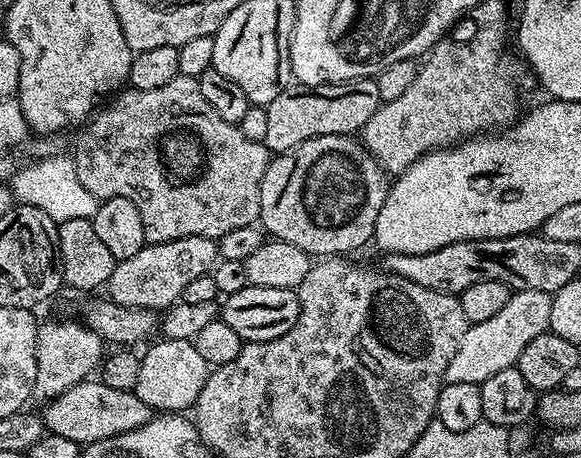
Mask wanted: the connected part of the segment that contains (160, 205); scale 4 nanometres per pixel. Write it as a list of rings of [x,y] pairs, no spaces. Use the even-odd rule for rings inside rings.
[[[179,75],[176,79],[172,79],[172,83],[164,83],[164,87],[156,87],[156,91],[140,91],[133,87],[123,88],[109,104],[99,108],[93,114],[92,120],[86,127],[86,134],[74,149],[72,171],[76,175],[76,179],[84,187],[84,191],[90,191],[99,199],[107,197],[132,199],[132,203],[136,203],[136,211],[140,211],[140,219],[144,223],[146,244],[159,245],[185,237],[213,237],[217,239],[228,231],[233,231],[236,227],[248,227],[259,220],[260,183],[264,179],[264,171],[270,166],[272,154],[263,142],[248,139],[248,135],[244,135],[241,127],[220,119],[220,115],[216,115],[216,111],[212,111],[211,105],[204,99],[204,95],[200,95],[198,78]]]

